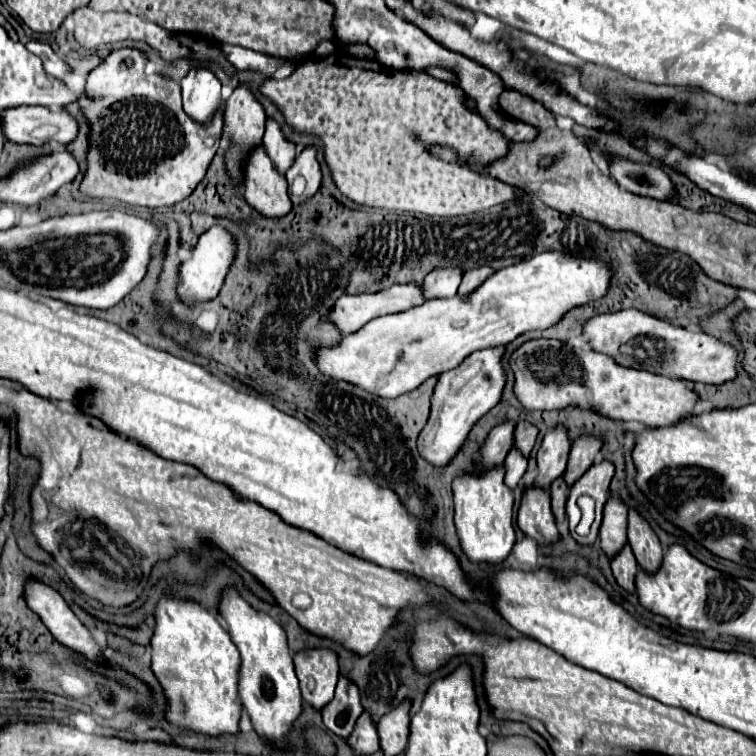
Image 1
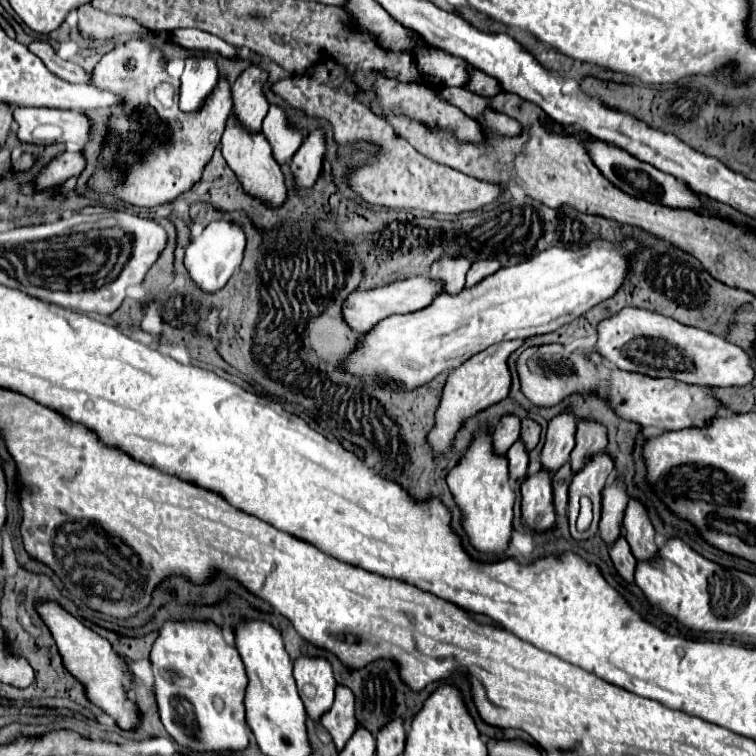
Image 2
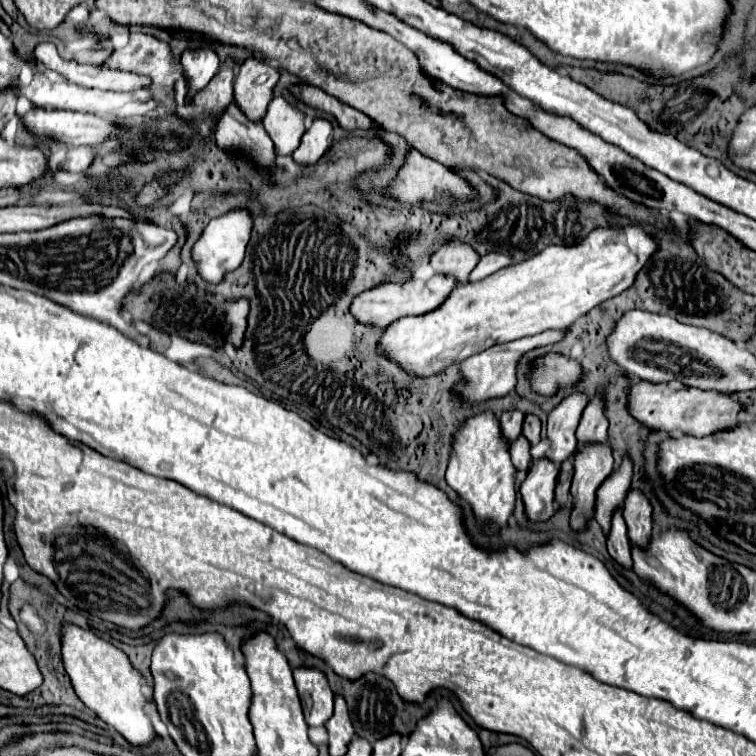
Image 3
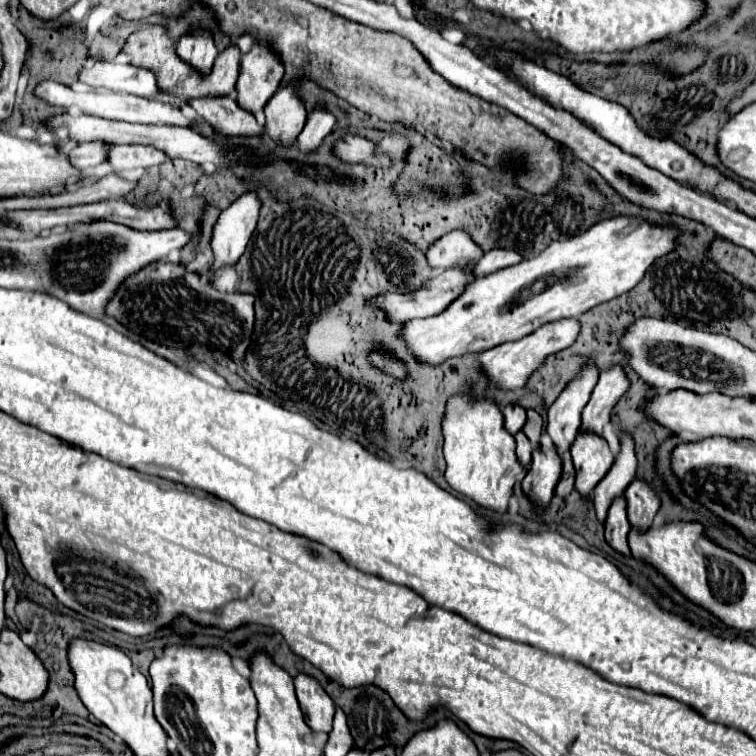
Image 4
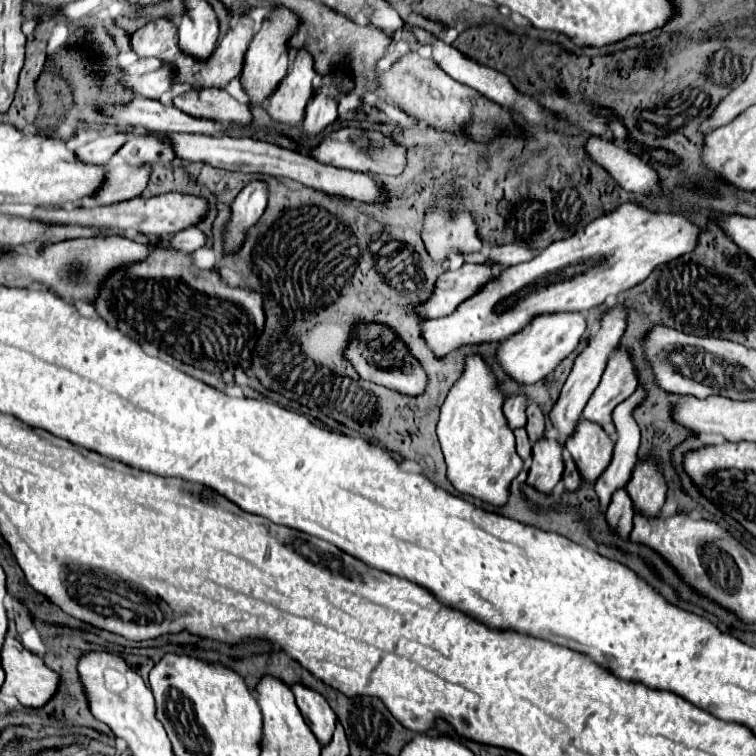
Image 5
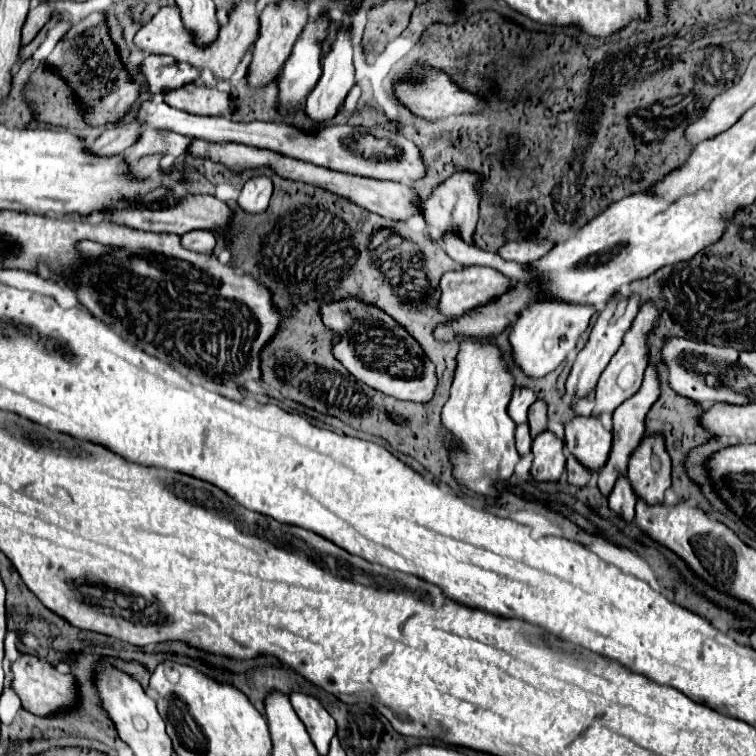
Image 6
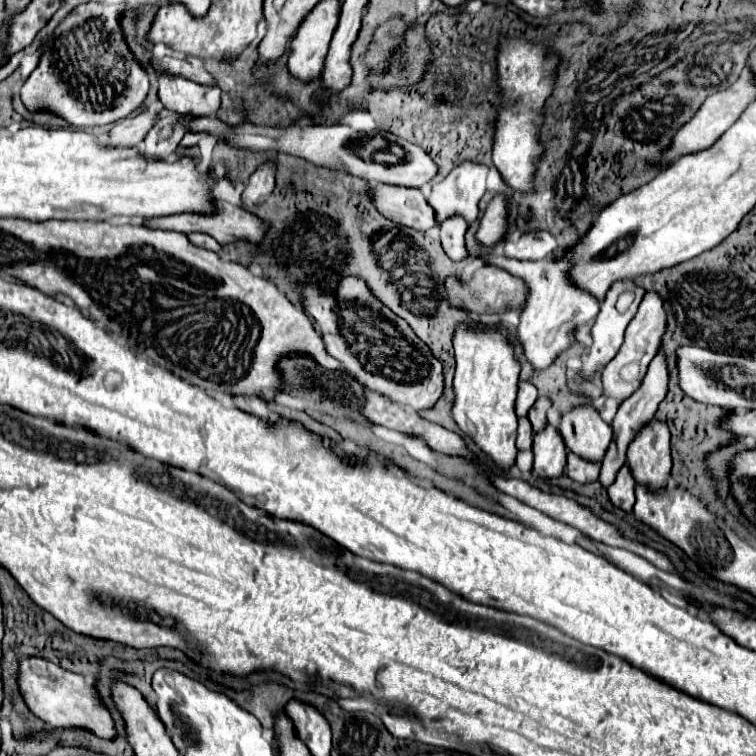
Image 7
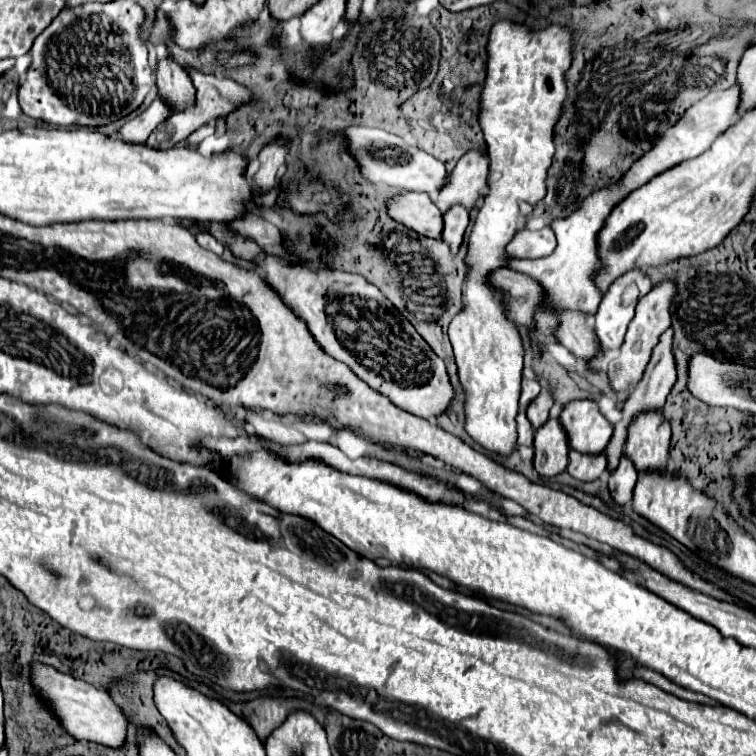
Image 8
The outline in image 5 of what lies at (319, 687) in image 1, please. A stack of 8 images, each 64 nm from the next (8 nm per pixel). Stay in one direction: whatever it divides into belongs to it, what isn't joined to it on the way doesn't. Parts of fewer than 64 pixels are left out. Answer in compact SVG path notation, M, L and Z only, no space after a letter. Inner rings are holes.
M296 682L292 686L292 692L294 692L296 704L298 704L306 724L314 732L314 736L322 744L328 744L328 740L332 738L332 732L334 732L334 724L336 724L336 714L330 708L328 700L320 692L316 692L300 682Z

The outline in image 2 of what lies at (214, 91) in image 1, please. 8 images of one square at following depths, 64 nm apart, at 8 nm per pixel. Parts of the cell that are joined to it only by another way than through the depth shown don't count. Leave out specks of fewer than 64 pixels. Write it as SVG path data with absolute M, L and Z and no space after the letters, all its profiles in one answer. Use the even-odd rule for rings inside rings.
M188 58L182 74L180 110L198 112L210 94L218 88L218 68L212 58Z

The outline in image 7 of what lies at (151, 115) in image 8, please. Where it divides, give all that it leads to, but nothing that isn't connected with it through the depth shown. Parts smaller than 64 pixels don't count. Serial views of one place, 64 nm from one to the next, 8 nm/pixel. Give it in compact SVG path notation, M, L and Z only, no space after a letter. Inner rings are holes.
M142 112L134 118L126 118L118 122L108 134L106 134L106 146L112 148L132 148L140 146L142 140L146 138L148 130L154 126L156 116L150 116L148 112Z

